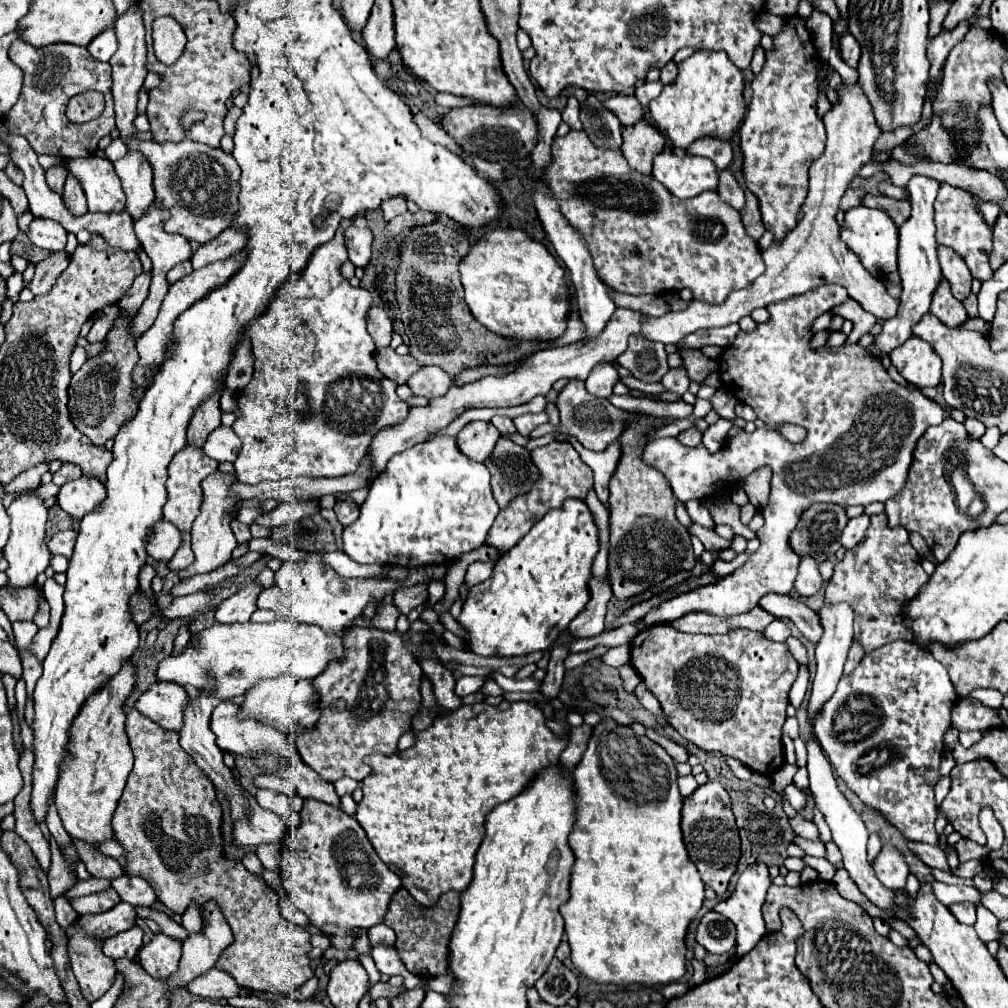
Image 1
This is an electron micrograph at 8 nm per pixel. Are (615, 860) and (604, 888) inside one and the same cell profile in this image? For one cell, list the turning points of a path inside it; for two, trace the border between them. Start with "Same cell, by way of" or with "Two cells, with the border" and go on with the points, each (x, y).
Same cell, by way of (600, 872)

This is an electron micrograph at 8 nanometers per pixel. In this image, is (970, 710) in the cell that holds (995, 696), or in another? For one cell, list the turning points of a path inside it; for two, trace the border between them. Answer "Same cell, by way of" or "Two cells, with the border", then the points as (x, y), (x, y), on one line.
Two cells, with the border (968, 697), (974, 698), (975, 700), (977, 700), (977, 702), (982, 702), (985, 706), (991, 707), (992, 709), (998, 711)

